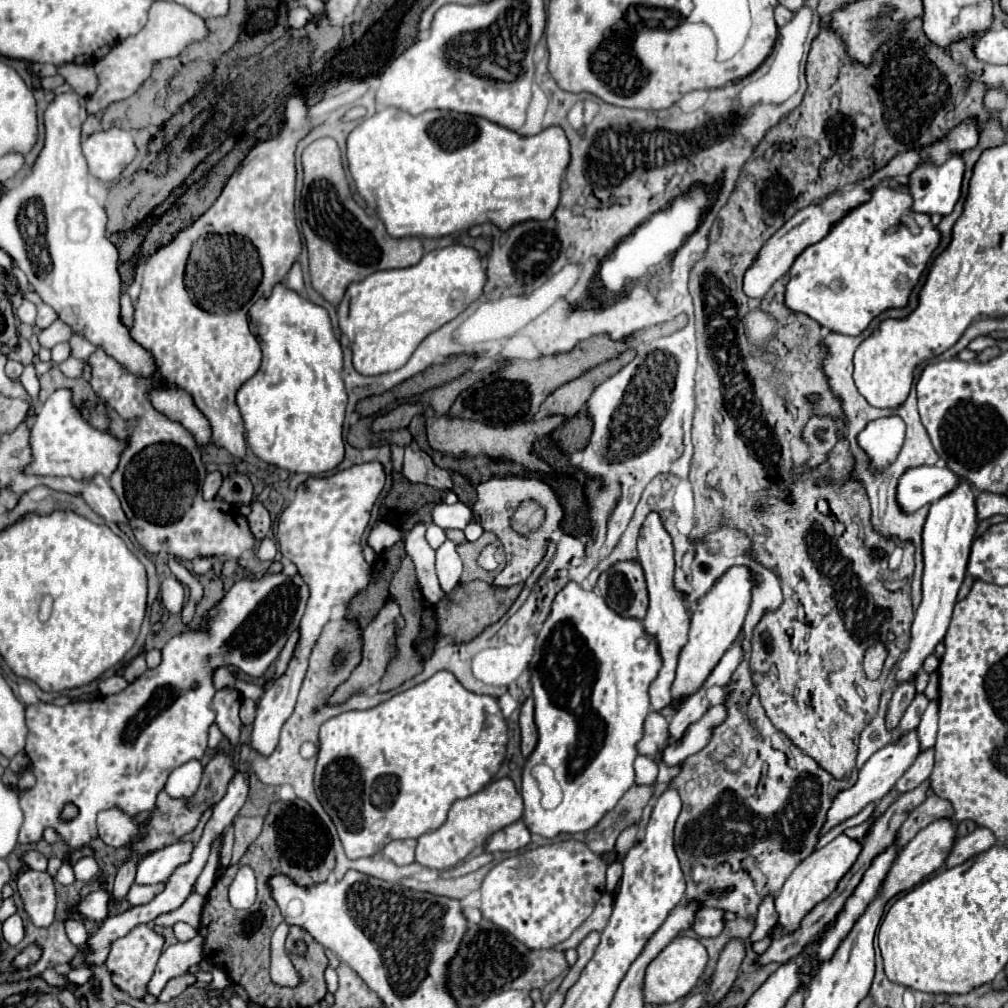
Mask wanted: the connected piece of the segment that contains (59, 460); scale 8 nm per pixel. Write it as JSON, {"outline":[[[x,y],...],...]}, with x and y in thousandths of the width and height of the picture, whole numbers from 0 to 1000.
{"outline":[[[57,386],[39,406],[33,424],[31,424],[31,445],[33,459],[25,463],[25,469],[33,471],[59,471],[72,473],[78,477],[92,475],[94,471],[110,473],[118,451],[126,443],[126,438],[118,438],[108,428],[98,428],[78,412],[76,402],[72,400],[70,386]]]}

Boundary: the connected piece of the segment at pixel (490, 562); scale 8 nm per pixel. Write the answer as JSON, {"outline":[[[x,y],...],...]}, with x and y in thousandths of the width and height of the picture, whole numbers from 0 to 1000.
{"outline":[[[483,541],[479,547],[477,547],[477,551],[475,551],[475,561],[479,563],[479,564],[483,564],[483,566],[489,566],[489,564],[493,564],[493,555],[491,555],[491,549],[493,549],[493,543],[491,541]]]}

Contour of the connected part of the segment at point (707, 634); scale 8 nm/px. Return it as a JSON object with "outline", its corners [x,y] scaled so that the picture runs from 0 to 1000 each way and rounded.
{"outline":[[[725,563],[707,582],[705,586],[691,598],[686,610],[686,622],[684,622],[684,634],[682,640],[674,648],[674,660],[672,660],[672,672],[666,682],[668,697],[672,703],[680,697],[682,691],[686,691],[697,678],[701,676],[701,670],[709,664],[709,658],[719,650],[719,646],[729,638],[733,632],[739,608],[743,604],[745,594],[745,570],[741,563]]]}

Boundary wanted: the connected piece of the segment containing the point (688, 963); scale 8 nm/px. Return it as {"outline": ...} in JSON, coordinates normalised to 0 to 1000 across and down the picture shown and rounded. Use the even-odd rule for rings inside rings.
{"outline":[[[670,930],[642,959],[640,973],[638,973],[638,993],[642,997],[660,997],[670,995],[672,991],[686,985],[691,977],[697,961],[701,957],[701,943],[699,939],[686,930]]]}

